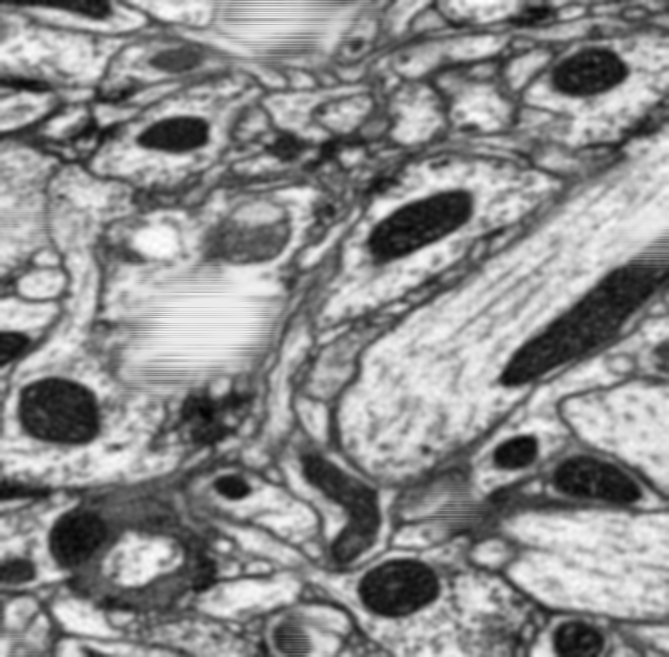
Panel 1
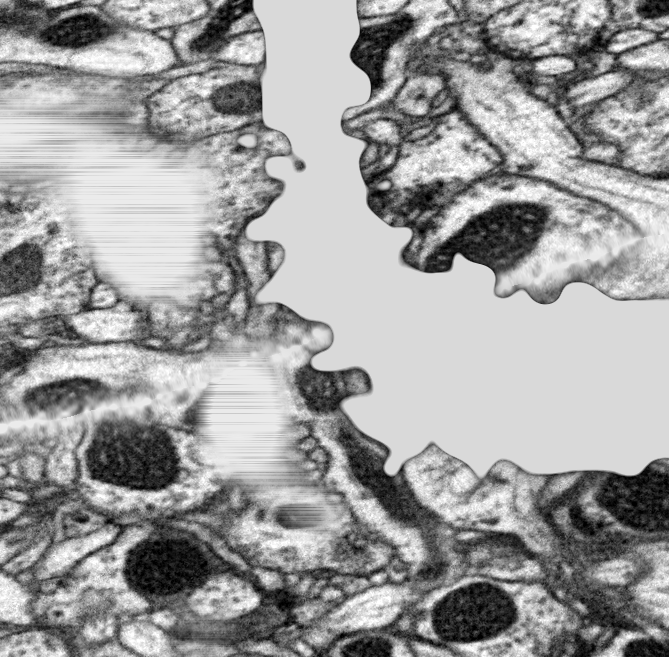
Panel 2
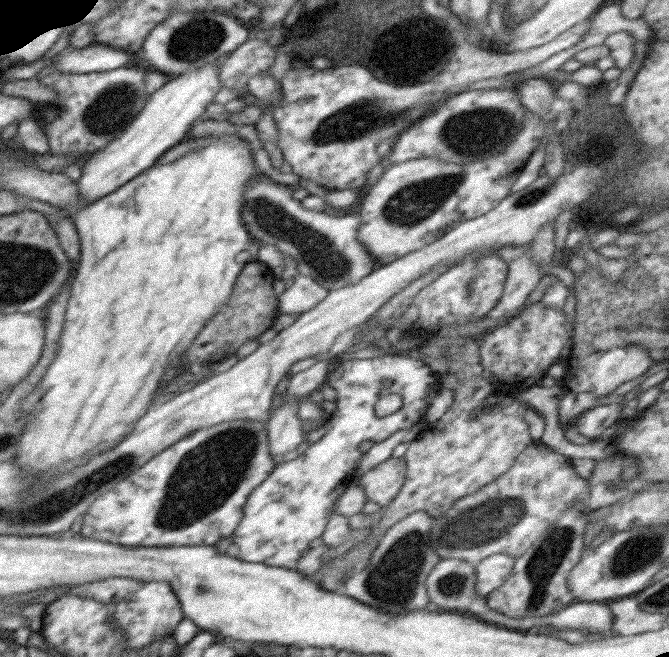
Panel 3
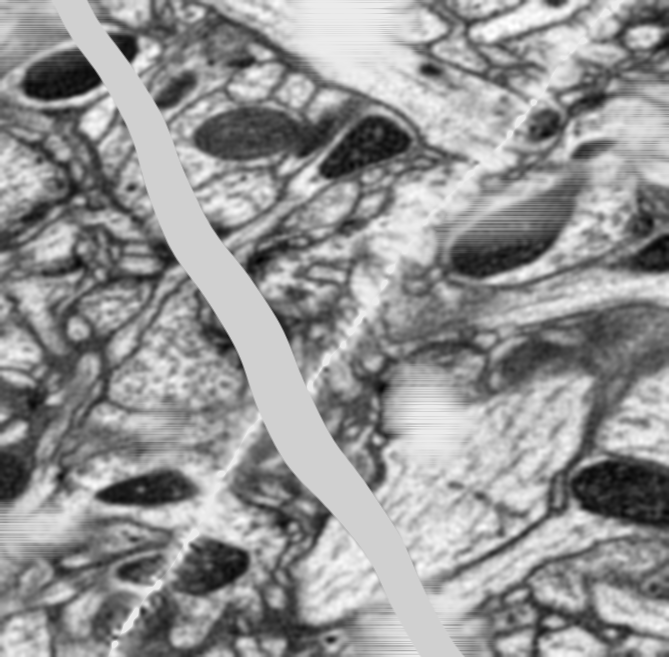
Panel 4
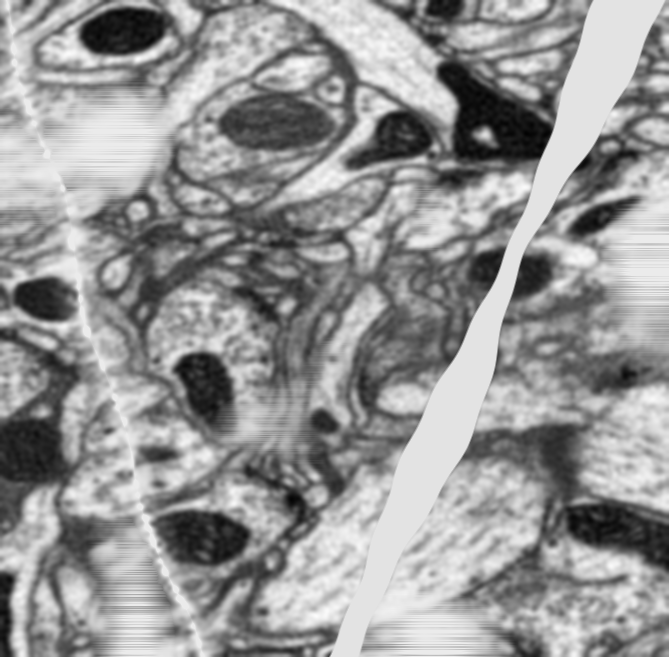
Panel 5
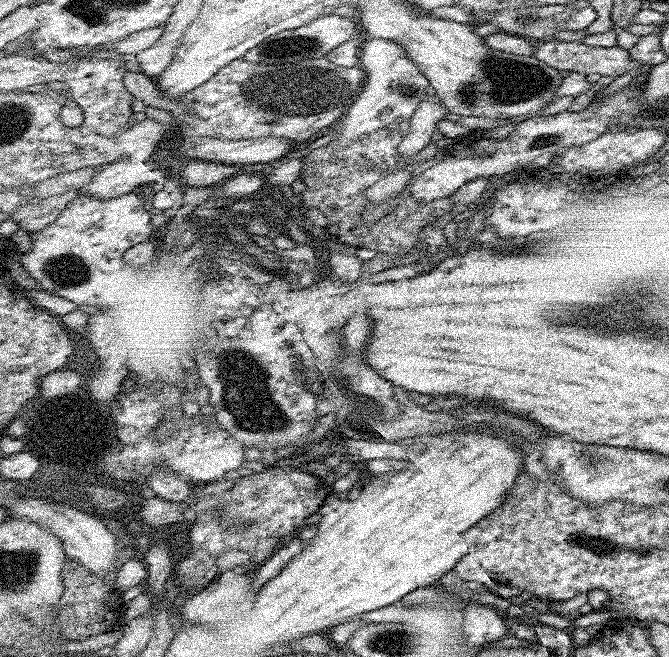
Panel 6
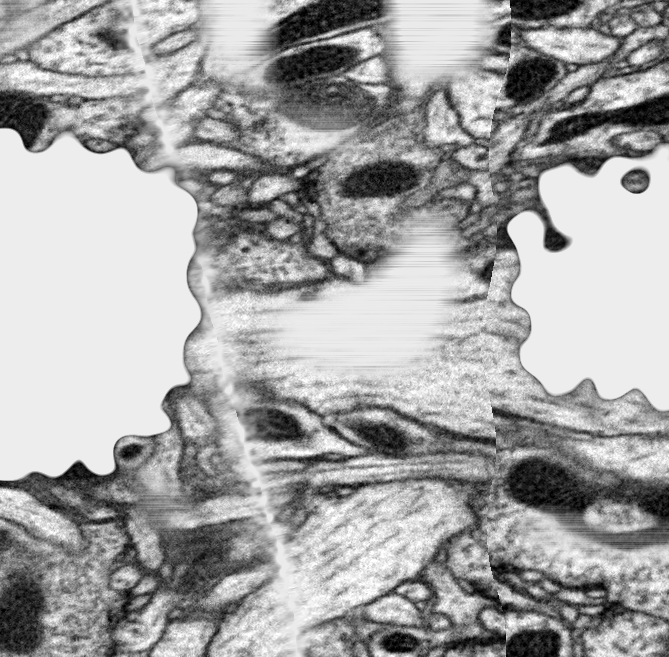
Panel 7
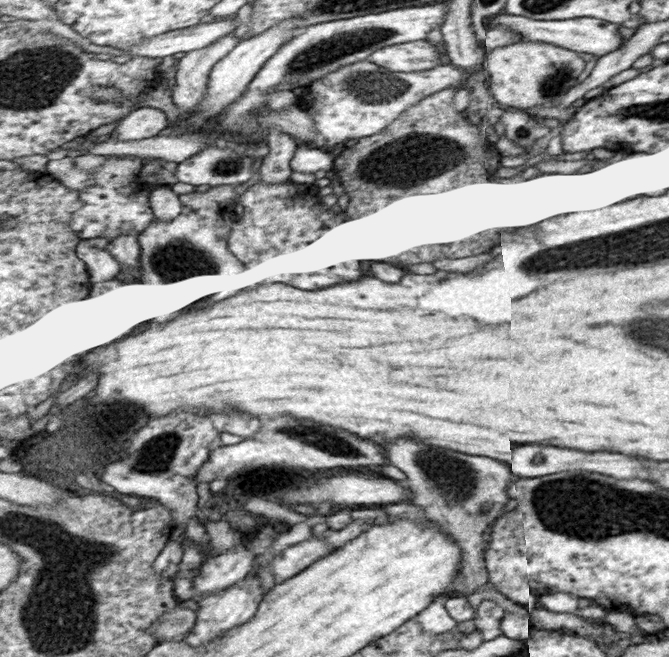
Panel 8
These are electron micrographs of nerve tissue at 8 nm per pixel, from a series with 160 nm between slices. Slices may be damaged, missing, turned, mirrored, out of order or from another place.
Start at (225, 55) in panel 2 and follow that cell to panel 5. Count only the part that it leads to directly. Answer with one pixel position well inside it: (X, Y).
(298, 72)

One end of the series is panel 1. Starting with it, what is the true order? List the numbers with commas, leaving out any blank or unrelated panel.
1, 2, 3, 4, 5, 6, 7, 8

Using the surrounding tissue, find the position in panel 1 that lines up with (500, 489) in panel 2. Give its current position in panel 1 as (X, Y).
(429, 460)

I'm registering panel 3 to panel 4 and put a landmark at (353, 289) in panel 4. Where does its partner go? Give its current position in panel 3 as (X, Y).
(327, 408)

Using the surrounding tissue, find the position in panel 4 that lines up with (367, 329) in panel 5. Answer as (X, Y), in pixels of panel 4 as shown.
(382, 320)

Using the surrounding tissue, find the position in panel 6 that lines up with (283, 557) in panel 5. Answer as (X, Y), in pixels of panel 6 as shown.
(315, 539)

